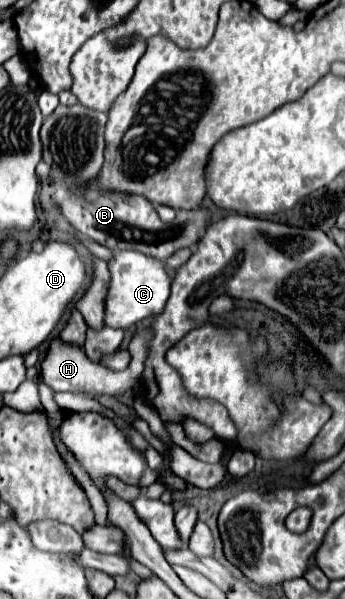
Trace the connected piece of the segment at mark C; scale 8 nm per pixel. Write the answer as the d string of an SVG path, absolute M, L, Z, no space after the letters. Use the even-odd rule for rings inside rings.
M119 250L109 260L109 290L105 298L105 314L103 324L111 328L129 328L143 318L157 316L163 312L165 302L169 298L171 278L165 270L165 264L157 258L143 256L141 252L133 250Z

